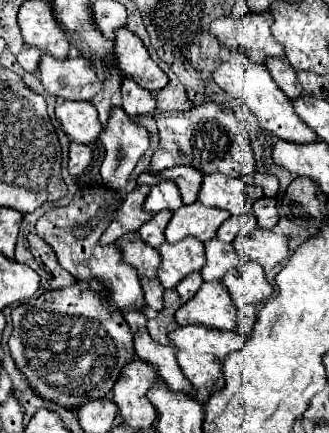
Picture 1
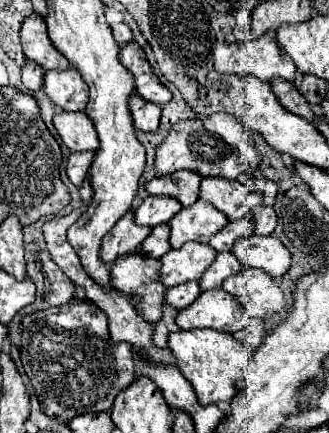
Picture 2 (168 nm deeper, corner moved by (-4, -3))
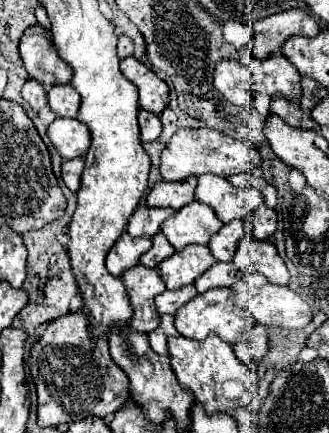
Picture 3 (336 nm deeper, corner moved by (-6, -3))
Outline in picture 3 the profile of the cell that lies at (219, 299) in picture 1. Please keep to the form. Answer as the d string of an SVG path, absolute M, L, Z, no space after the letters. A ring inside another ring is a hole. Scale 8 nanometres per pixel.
M212 288L204 294L198 294L196 298L192 298L192 302L184 304L176 314L174 314L174 326L176 330L190 340L204 340L210 332L214 332L216 336L220 336L224 342L236 344L240 342L240 334L246 334L252 326L254 326L254 318L242 310L236 308L232 302L232 288Z

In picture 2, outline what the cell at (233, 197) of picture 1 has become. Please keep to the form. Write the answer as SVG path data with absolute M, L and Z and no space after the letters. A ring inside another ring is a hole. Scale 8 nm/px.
M202 178L200 182L200 198L224 212L228 220L240 220L250 212L246 196L248 188L238 180L230 182L226 178Z

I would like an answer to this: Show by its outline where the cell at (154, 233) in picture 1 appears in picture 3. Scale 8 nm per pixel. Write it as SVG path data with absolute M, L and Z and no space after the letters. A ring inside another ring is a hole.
M158 232L158 234L152 238L152 242L154 242L152 248L150 248L146 254L142 254L142 258L140 258L140 264L146 266L146 268L156 268L162 260L166 260L166 258L170 258L170 256L174 254L172 244L164 238L162 232Z

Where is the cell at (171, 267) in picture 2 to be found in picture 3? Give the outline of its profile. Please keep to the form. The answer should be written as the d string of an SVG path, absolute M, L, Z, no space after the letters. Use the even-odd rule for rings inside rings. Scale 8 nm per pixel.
M186 246L182 252L176 252L160 262L158 270L166 284L166 290L178 290L186 284L192 284L214 262L216 258L208 246Z

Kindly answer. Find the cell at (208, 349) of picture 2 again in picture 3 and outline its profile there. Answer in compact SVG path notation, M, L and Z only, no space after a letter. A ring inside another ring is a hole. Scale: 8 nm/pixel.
M210 334L206 340L188 340L184 336L168 338L168 352L170 352L170 364L172 370L180 382L180 386L194 394L196 402L200 402L208 416L216 412L228 412L238 406L246 406L252 402L256 394L256 370L242 364L232 346L218 338L216 334Z

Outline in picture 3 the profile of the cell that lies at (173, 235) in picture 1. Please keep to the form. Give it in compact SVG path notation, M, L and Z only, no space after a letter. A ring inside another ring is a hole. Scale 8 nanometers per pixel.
M194 200L182 206L172 218L164 220L160 230L176 248L176 252L180 252L188 244L208 244L210 236L216 234L222 226L224 224L216 218L208 204Z

